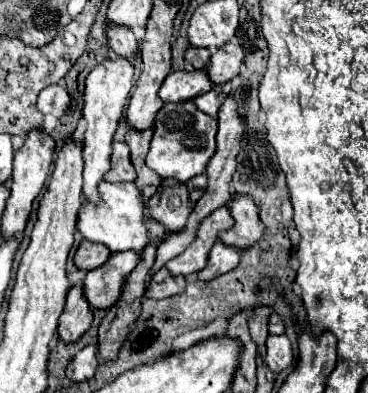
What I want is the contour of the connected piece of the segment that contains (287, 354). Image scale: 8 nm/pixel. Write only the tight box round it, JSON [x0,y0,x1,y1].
[266,335,294,373]

